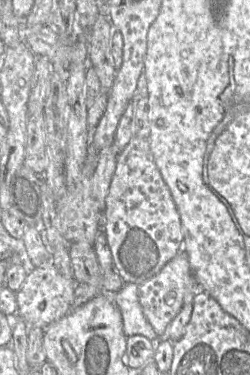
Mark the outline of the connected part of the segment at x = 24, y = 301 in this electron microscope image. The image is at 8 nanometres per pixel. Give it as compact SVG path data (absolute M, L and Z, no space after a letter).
M54 265L32 269L19 291L16 292L17 315L29 326L47 328L72 310L74 291L77 284L78 282L74 278L62 276Z

